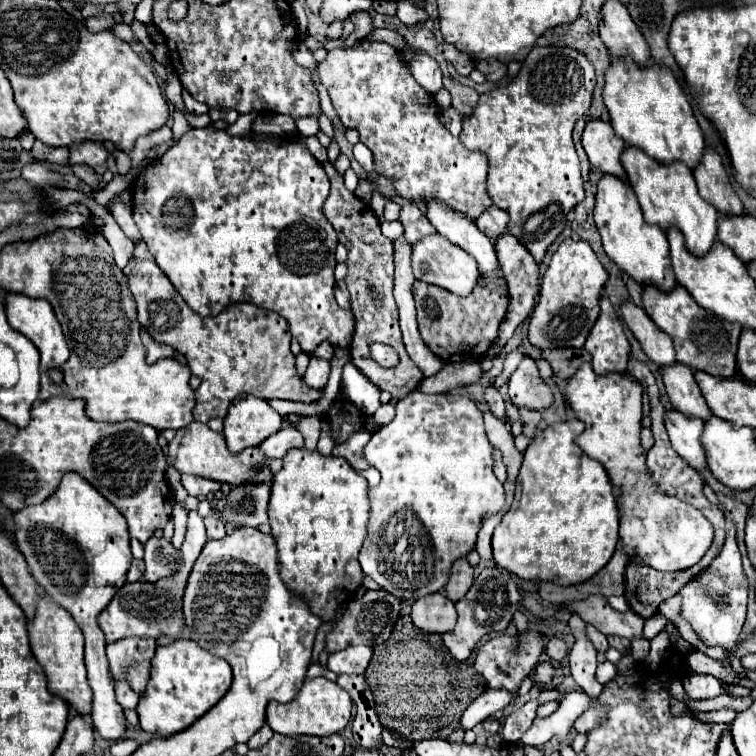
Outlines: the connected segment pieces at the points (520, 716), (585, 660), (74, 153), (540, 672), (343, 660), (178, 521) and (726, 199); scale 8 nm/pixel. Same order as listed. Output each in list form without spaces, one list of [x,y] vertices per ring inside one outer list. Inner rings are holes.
[[[531,698],[525,704],[521,704],[511,716],[505,718],[505,722],[503,722],[503,738],[507,742],[517,742],[523,736],[523,732],[529,730],[529,726],[533,724],[537,706],[539,706],[539,700]]]
[[[579,616],[569,618],[569,628],[571,634],[575,636],[575,646],[569,652],[569,662],[571,662],[571,676],[573,680],[581,686],[585,694],[591,698],[597,698],[603,690],[603,686],[595,680],[595,670],[597,670],[597,660],[595,660],[595,648],[585,636],[585,622]]]
[[[81,142],[81,144],[73,144],[69,146],[71,150],[71,164],[87,164],[91,166],[97,174],[105,174],[107,172],[107,158],[109,152],[95,142]]]
[[[551,662],[539,664],[539,666],[535,668],[535,680],[537,680],[537,684],[539,684],[539,686],[543,686],[543,688],[551,684],[553,676],[555,676],[555,668],[553,668],[553,664],[551,664]]]
[[[351,646],[329,656],[329,670],[335,674],[365,674],[373,650],[369,646]]]
[[[177,506],[173,508],[173,520],[175,520],[175,536],[173,536],[173,546],[179,548],[183,544],[185,532],[187,532],[188,510],[179,510]]]
[[[707,148],[707,154],[703,154],[703,162],[695,166],[693,176],[703,200],[713,204],[719,212],[743,214],[743,204],[729,182],[721,156],[713,148]]]

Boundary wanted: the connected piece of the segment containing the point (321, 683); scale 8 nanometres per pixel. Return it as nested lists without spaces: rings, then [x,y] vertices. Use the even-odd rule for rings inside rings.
[[[317,676],[317,678],[307,678],[301,686],[301,690],[297,692],[297,696],[287,702],[287,704],[279,704],[279,702],[269,702],[267,704],[267,724],[273,728],[273,732],[279,732],[283,736],[331,736],[341,732],[347,722],[351,718],[351,698],[349,694],[337,686],[335,682],[327,680],[325,676]]]

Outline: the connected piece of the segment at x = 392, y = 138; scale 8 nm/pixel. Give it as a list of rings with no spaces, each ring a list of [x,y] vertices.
[[[363,42],[353,48],[335,48],[319,64],[335,112],[345,128],[359,130],[361,142],[371,150],[375,172],[393,180],[401,198],[413,202],[441,200],[469,220],[479,218],[493,200],[485,190],[487,156],[467,150],[439,122],[439,108],[407,72],[399,52],[383,42]]]

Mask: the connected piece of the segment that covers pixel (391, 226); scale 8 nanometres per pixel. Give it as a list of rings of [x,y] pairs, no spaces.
[[[381,222],[381,230],[391,241],[396,240],[397,236],[403,234],[403,228],[399,222]]]

